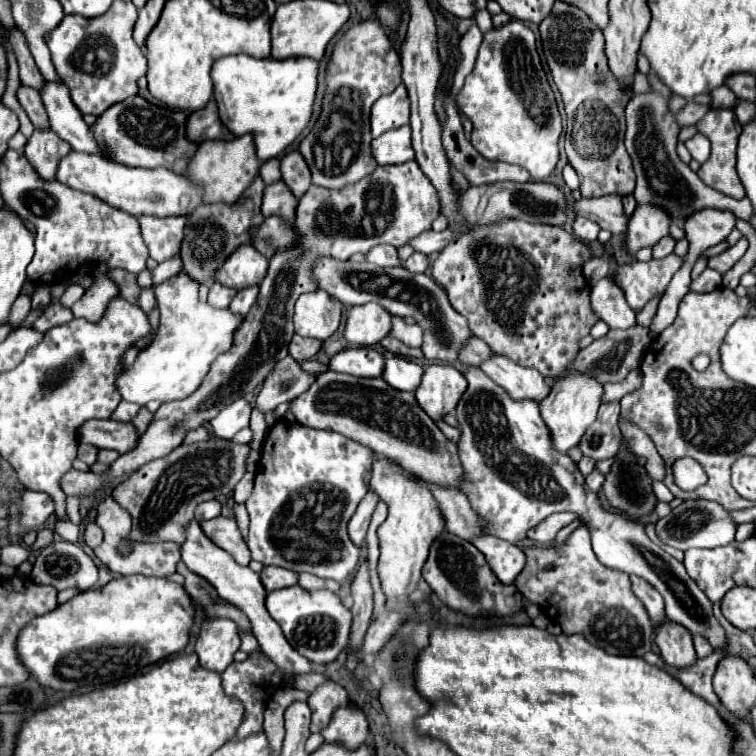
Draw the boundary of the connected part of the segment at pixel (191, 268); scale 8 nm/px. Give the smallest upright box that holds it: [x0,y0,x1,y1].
[180,175,266,283]

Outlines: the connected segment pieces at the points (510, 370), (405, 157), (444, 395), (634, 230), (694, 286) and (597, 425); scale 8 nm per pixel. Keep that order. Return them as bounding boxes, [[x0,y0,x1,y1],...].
[[480,355,550,403],[372,125,414,165],[416,365,466,421],[628,203,672,253],[690,269,722,293],[580,401,622,461]]

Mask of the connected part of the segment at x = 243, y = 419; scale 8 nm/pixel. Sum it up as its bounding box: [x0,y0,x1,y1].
[212,397,252,440]

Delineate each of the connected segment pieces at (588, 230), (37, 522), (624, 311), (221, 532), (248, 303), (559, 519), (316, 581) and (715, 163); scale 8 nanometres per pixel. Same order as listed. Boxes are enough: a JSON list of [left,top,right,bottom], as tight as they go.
[[574,217,600,243],[20,489,54,529],[592,275,636,329],[200,515,250,565],[230,285,258,315],[528,513,576,545],[298,573,340,591],[696,109,746,199]]

